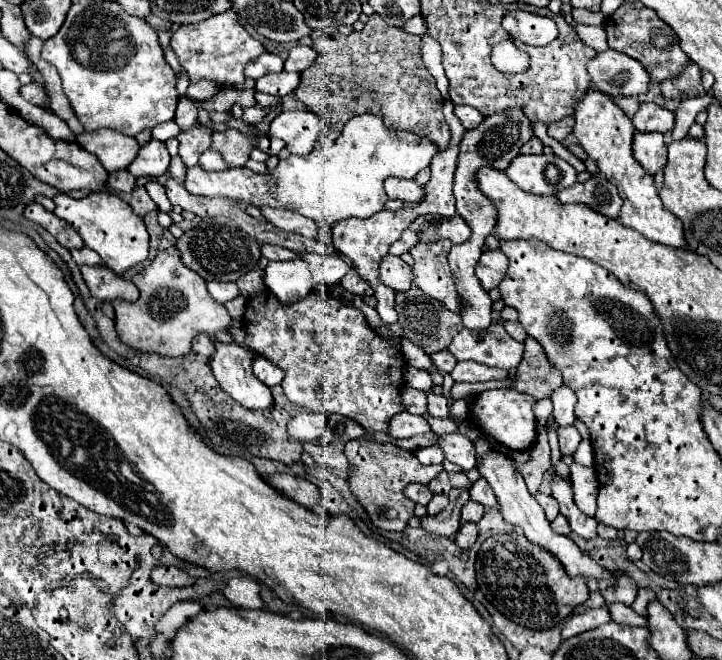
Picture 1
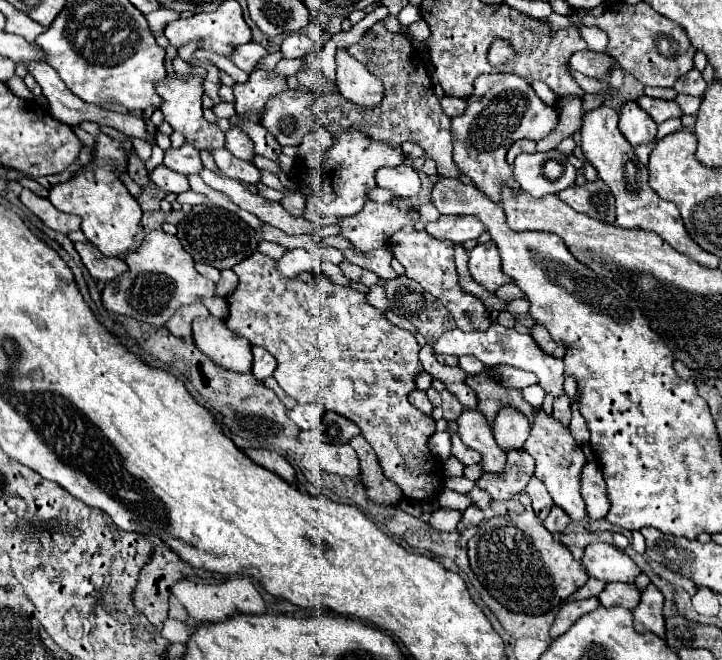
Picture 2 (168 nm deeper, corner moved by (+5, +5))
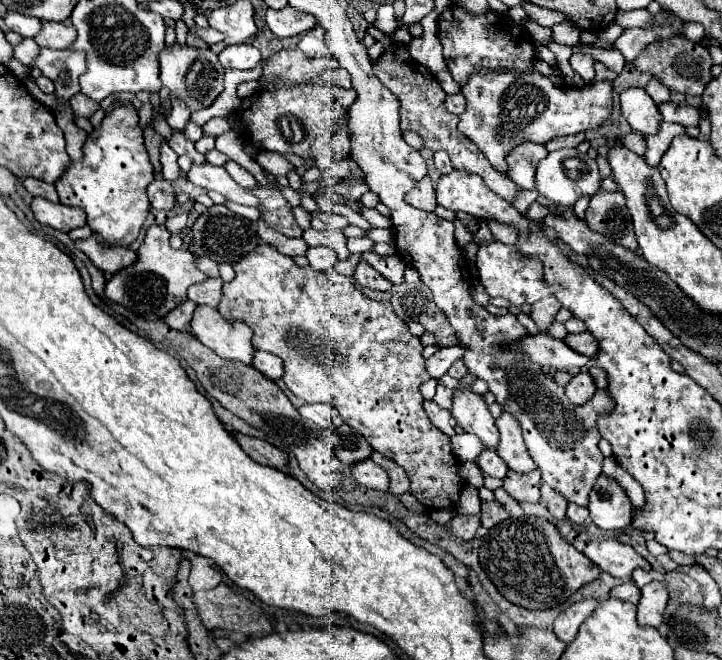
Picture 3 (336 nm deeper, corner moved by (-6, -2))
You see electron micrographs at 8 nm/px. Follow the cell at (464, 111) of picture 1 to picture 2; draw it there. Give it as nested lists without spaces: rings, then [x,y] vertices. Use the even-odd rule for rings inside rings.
[[[444,97],[444,101],[440,101],[440,105],[442,105],[442,109],[444,109],[444,113],[448,117],[458,117],[460,113],[466,111],[468,101],[466,99],[458,99],[458,97]]]

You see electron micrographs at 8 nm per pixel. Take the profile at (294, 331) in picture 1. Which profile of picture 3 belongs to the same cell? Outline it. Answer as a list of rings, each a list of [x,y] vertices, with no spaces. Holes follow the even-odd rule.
[[[259,244],[255,250],[251,250],[249,256],[243,256],[243,260],[239,260],[239,262],[233,266],[233,270],[235,270],[235,278],[233,278],[231,282],[225,282],[225,284],[223,284],[223,298],[221,298],[217,310],[223,312],[223,316],[225,316],[227,320],[237,318],[237,320],[245,322],[245,324],[253,330],[253,346],[255,346],[257,350],[271,352],[271,354],[275,354],[275,356],[279,356],[279,358],[283,360],[283,370],[285,370],[285,372],[283,372],[283,380],[285,380],[287,388],[289,388],[295,396],[303,398],[305,402],[325,402],[325,404],[331,404],[331,406],[339,412],[339,416],[343,418],[345,424],[349,424],[353,430],[357,430],[359,434],[363,434],[363,436],[367,438],[367,442],[373,446],[373,450],[381,452],[383,456],[387,456],[387,458],[391,458],[393,462],[397,462],[399,466],[403,466],[405,472],[407,472],[407,476],[409,476],[409,480],[411,480],[411,494],[413,494],[423,506],[427,506],[427,508],[431,508],[431,510],[455,506],[455,502],[459,500],[459,492],[461,492],[461,488],[463,488],[463,480],[461,480],[461,476],[459,476],[459,462],[455,460],[455,456],[453,456],[453,452],[451,452],[451,438],[449,438],[447,434],[443,434],[439,428],[435,428],[435,426],[431,424],[429,416],[427,416],[425,410],[423,410],[423,396],[421,396],[421,392],[419,392],[419,386],[421,386],[425,380],[429,380],[429,374],[427,374],[427,370],[425,370],[425,358],[421,356],[423,346],[421,346],[421,340],[419,340],[419,338],[415,338],[413,334],[409,334],[407,324],[393,312],[391,302],[375,302],[375,300],[369,300],[367,296],[363,296],[363,292],[361,292],[357,286],[351,284],[351,280],[349,280],[347,276],[337,274],[333,268],[331,268],[331,272],[315,272],[311,266],[301,268],[301,266],[297,266],[297,264],[293,262],[293,258],[277,252],[277,250],[275,250],[273,246],[269,246],[269,244]]]

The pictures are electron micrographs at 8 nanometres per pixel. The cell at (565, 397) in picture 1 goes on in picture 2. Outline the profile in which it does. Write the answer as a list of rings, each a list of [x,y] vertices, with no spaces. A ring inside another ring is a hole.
[[[492,323],[490,329],[486,329],[486,331],[464,333],[460,329],[450,329],[434,343],[434,353],[448,353],[448,355],[456,355],[456,357],[474,355],[486,367],[496,365],[496,363],[506,363],[506,365],[512,365],[512,367],[518,367],[518,369],[524,369],[524,371],[532,371],[538,377],[540,387],[548,395],[552,395],[554,399],[560,397],[560,393],[564,393],[562,391],[562,383],[564,383],[562,359],[554,359],[554,357],[542,353],[540,347],[532,341],[530,335],[522,335],[522,333],[514,331],[514,329],[506,329],[506,327],[498,325],[498,323]]]

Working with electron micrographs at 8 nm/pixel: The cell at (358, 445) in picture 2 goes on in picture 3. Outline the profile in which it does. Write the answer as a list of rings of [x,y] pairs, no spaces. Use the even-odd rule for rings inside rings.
[[[373,452],[373,454],[371,454],[371,460],[373,460],[375,464],[379,464],[381,468],[387,470],[387,474],[389,474],[389,478],[391,478],[391,486],[389,486],[389,492],[391,492],[391,494],[399,496],[399,494],[409,492],[407,474],[405,474],[405,470],[403,470],[399,464],[395,464],[393,460],[381,456],[379,452]]]

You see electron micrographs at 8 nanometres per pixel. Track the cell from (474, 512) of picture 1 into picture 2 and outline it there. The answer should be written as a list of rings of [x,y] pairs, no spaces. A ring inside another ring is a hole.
[[[474,487],[474,489],[468,493],[468,497],[470,497],[472,503],[474,503],[476,507],[480,507],[482,511],[488,509],[488,505],[490,505],[490,501],[492,501],[492,499],[490,499],[482,489],[478,489],[478,487]]]

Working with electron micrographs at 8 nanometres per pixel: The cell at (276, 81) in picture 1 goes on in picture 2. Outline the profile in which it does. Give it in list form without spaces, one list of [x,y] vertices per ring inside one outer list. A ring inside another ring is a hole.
[[[282,59],[282,61],[276,65],[276,71],[272,71],[270,75],[290,77],[290,75],[296,75],[296,73],[302,69],[302,65],[304,65],[302,59]]]

